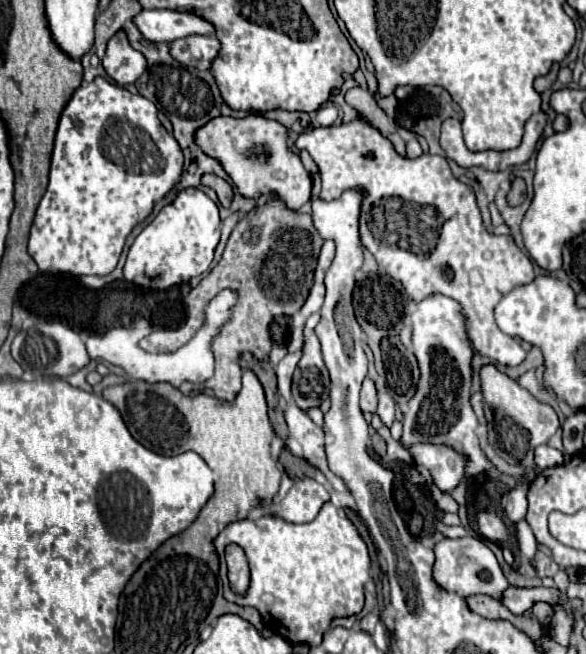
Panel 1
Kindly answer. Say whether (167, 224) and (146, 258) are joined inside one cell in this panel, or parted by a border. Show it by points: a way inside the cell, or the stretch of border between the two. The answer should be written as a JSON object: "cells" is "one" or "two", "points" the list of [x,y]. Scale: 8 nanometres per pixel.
{"cells":"one","points":[[144,254]]}

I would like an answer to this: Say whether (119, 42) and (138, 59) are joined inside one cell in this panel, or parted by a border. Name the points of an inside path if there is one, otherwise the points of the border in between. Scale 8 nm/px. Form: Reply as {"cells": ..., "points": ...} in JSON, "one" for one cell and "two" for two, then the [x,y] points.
{"cells":"one","points":[[126,50]]}

